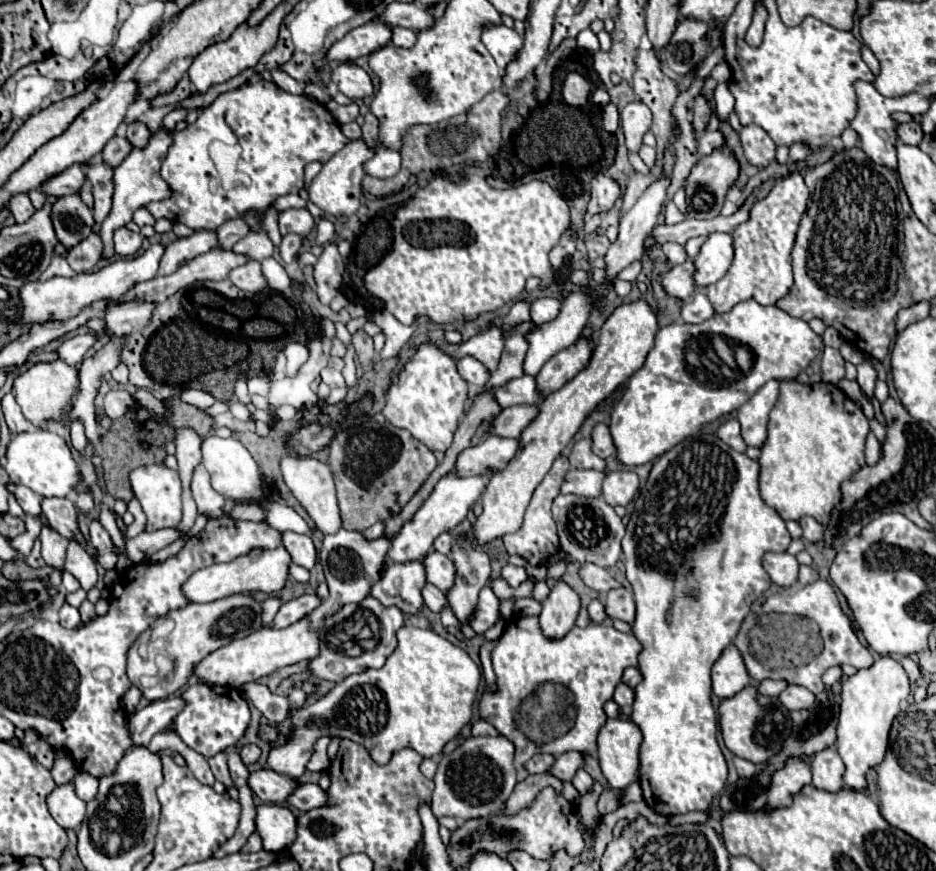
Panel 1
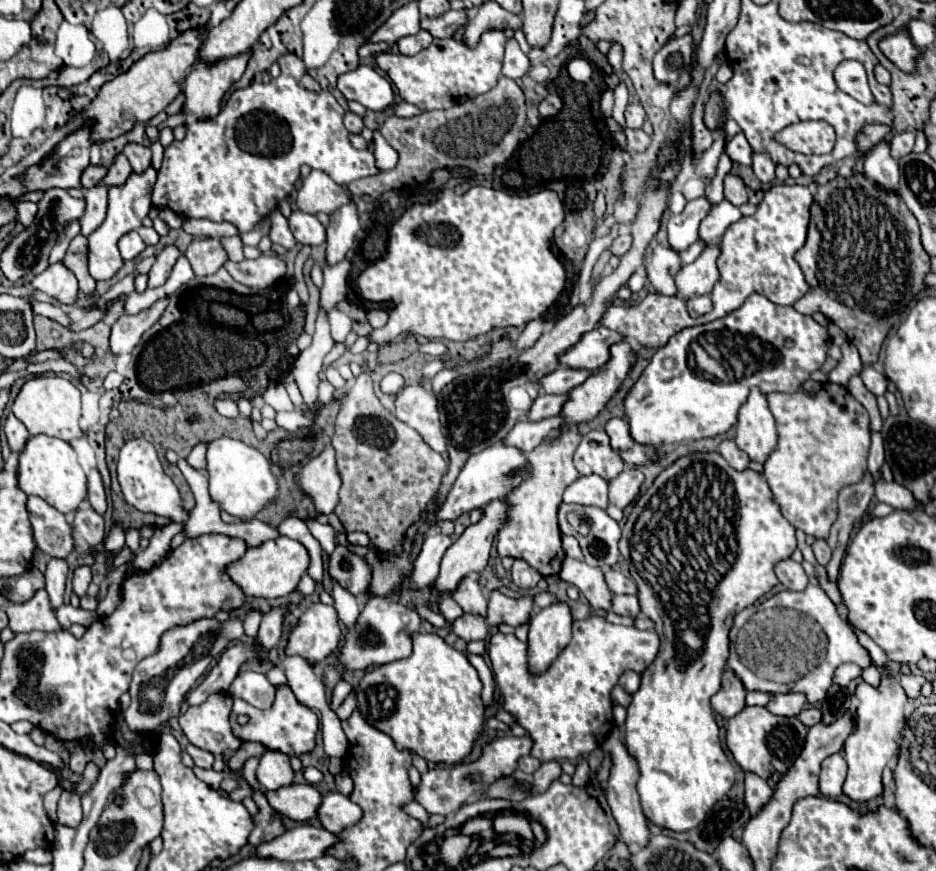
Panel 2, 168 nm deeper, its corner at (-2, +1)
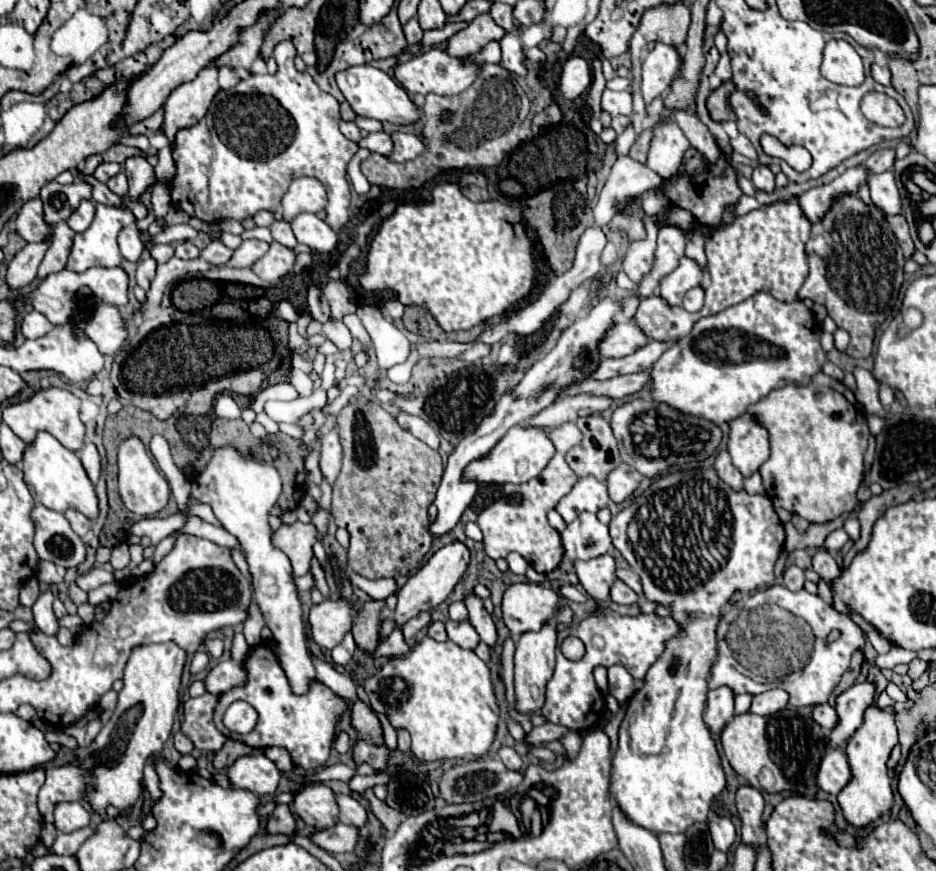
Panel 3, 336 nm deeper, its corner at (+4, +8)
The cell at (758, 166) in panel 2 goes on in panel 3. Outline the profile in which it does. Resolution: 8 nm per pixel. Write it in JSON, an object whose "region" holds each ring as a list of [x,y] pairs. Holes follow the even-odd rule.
{"region":[[[756,166],[754,174],[752,174],[752,182],[760,190],[766,190],[766,192],[774,190],[774,174],[768,166]]]}

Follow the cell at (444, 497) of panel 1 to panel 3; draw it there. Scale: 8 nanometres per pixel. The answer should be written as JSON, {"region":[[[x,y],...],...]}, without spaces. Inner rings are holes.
{"region":[[[512,426],[506,436],[486,454],[486,458],[478,458],[478,462],[470,462],[466,466],[466,482],[482,482],[482,484],[522,484],[530,478],[538,476],[550,458],[554,456],[554,446],[548,440],[548,434],[538,428],[524,428],[524,426]]]}

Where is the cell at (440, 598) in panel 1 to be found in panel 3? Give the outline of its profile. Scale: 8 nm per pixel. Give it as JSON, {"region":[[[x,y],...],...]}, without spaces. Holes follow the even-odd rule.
{"region":[[[452,602],[450,608],[448,608],[448,612],[450,612],[450,618],[456,620],[456,622],[462,622],[462,620],[468,618],[468,612],[466,612],[464,602]]]}

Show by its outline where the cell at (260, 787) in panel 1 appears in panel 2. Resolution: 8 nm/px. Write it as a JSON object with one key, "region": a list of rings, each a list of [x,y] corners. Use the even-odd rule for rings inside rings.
{"region":[[[288,785],[278,789],[276,793],[266,793],[268,803],[282,815],[306,823],[318,817],[318,807],[322,803],[322,795],[314,785]]]}

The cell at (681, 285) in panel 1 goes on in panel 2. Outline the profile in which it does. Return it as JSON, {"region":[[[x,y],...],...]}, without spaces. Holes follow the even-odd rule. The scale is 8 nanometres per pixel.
{"region":[[[656,243],[646,261],[646,277],[654,291],[660,295],[676,295],[674,275],[678,271],[680,271],[678,253],[672,253],[670,247]]]}

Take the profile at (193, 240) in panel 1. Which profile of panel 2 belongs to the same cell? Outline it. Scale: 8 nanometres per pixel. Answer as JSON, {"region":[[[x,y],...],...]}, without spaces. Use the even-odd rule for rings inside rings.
{"region":[[[166,247],[166,249],[156,257],[156,263],[154,263],[152,269],[148,271],[148,287],[150,287],[150,289],[164,285],[164,281],[168,279],[170,271],[172,271],[172,265],[176,263],[178,255],[180,255],[180,253],[178,253],[176,247]]]}

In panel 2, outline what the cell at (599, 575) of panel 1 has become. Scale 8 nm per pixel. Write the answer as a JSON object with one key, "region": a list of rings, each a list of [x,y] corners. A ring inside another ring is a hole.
{"region":[[[604,569],[606,571],[606,581],[608,581],[608,587],[612,593],[630,593],[630,595],[636,595],[638,593],[638,587],[632,579],[624,577],[620,571],[614,571],[614,569]]]}

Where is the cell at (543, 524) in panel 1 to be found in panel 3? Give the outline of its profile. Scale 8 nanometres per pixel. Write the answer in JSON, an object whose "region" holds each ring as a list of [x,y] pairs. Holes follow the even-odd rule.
{"region":[[[566,422],[560,428],[550,432],[550,440],[554,442],[556,454],[552,456],[548,466],[526,484],[504,484],[506,498],[484,508],[484,512],[476,520],[476,524],[484,534],[484,548],[490,558],[498,560],[498,558],[506,558],[510,552],[518,552],[528,560],[528,564],[536,572],[542,572],[542,574],[558,568],[564,556],[560,534],[548,524],[546,514],[560,502],[564,494],[570,492],[570,488],[578,480],[578,476],[566,464],[564,456],[572,446],[576,446],[582,440],[582,432],[574,422]]]}

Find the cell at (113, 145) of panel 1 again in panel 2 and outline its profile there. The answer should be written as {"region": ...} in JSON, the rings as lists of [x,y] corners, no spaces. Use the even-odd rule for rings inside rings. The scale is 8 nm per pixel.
{"region":[[[118,155],[114,165],[108,169],[108,177],[104,177],[106,187],[120,187],[132,175],[132,167],[124,155]]]}

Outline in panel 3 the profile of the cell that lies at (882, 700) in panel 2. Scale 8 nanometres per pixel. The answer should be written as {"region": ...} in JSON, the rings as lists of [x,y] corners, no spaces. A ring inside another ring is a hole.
{"region":[[[876,704],[868,706],[864,712],[864,724],[852,734],[846,746],[852,778],[838,794],[838,802],[846,820],[856,828],[868,826],[872,820],[876,820],[878,816],[882,816],[892,808],[892,790],[886,760],[896,744],[898,744],[898,732],[894,722],[894,708],[892,706],[878,708]]]}

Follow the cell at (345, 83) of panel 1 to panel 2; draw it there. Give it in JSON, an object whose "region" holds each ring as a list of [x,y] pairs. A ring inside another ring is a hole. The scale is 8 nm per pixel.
{"region":[[[360,65],[358,69],[340,75],[338,89],[348,101],[358,101],[360,105],[376,113],[382,113],[390,105],[394,105],[392,83],[368,65]]]}

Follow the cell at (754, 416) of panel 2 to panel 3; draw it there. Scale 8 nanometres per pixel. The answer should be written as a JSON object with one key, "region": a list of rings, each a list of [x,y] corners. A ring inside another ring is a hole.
{"region":[[[744,412],[730,422],[728,452],[742,476],[752,474],[766,462],[770,456],[768,430],[762,426],[756,414]]]}

